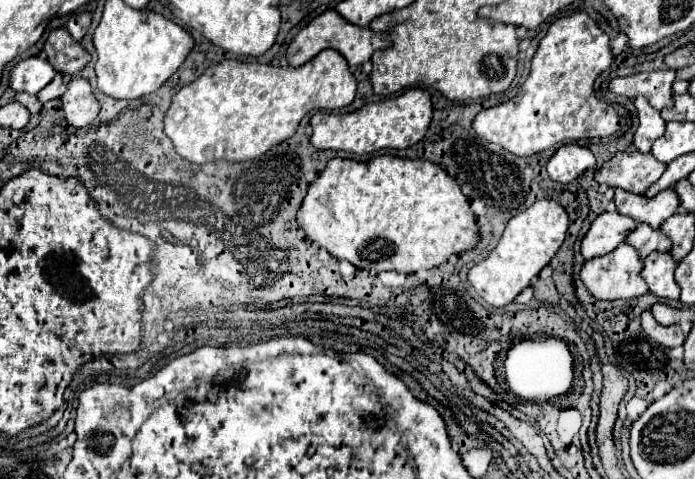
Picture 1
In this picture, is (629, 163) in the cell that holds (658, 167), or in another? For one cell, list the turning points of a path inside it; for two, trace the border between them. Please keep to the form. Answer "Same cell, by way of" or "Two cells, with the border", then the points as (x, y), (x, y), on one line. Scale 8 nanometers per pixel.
Same cell, by way of (643, 163)

